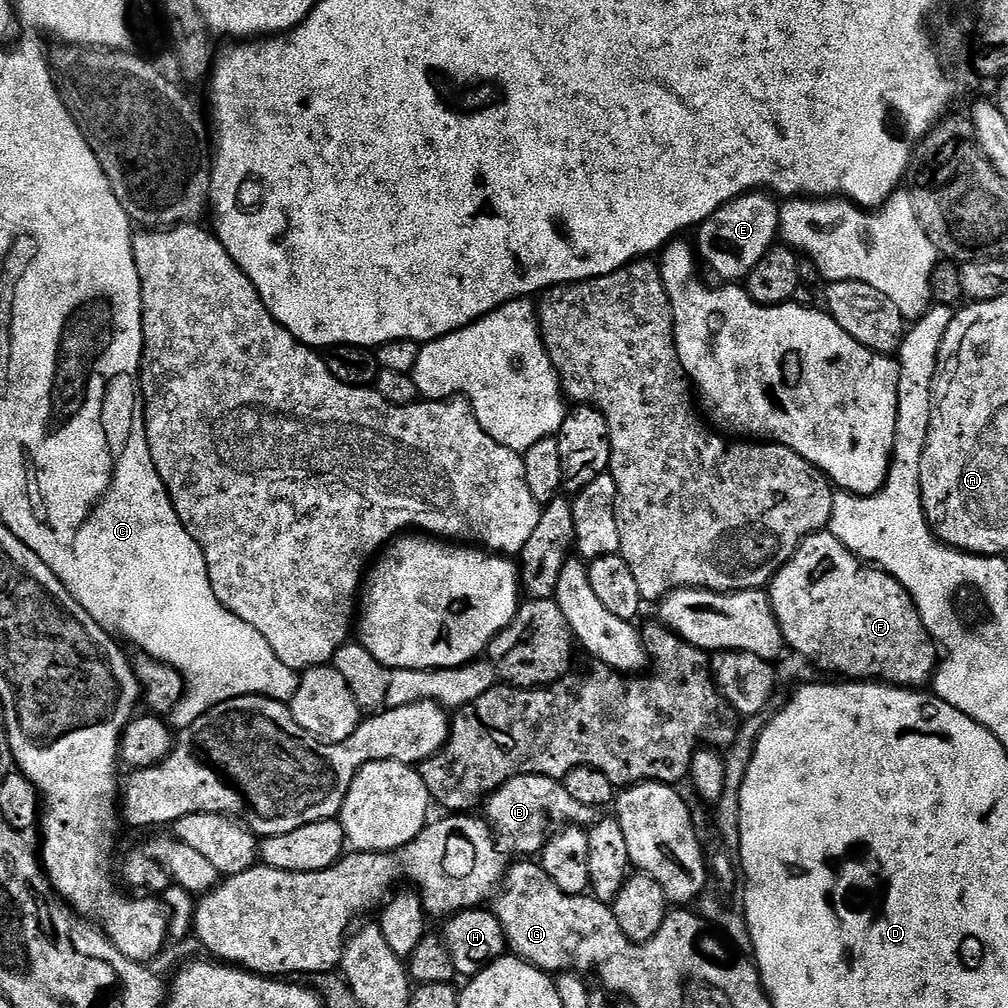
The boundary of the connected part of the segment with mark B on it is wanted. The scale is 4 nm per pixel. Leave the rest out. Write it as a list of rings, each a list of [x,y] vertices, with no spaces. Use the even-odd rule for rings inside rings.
[[[519,776],[502,785],[487,797],[486,823],[492,829],[497,845],[505,853],[517,852],[517,857],[532,858],[543,853],[554,829],[565,826],[588,826],[597,819],[597,809],[574,802],[563,783],[549,776]]]

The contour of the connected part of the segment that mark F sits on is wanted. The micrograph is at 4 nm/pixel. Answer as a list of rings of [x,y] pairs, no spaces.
[[[831,530],[804,539],[766,591],[785,645],[808,659],[813,669],[837,672],[837,677],[852,682],[883,682],[917,690],[931,681],[938,663],[938,645],[926,630],[910,594],[889,572],[854,555]]]

